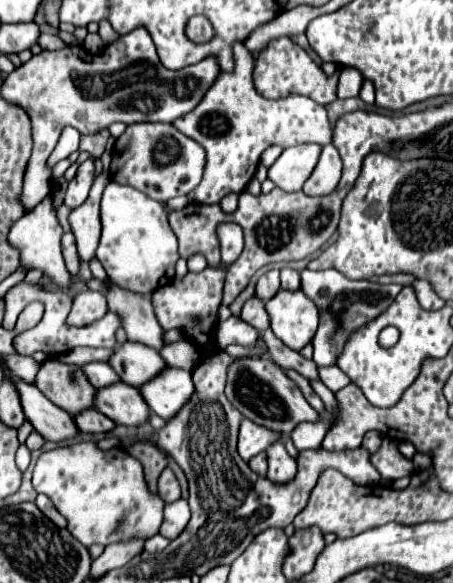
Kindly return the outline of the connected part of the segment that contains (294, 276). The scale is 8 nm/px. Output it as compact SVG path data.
M282 269L280 277L282 277L282 289L288 289L288 291L298 291L300 289L300 273L298 271Z

